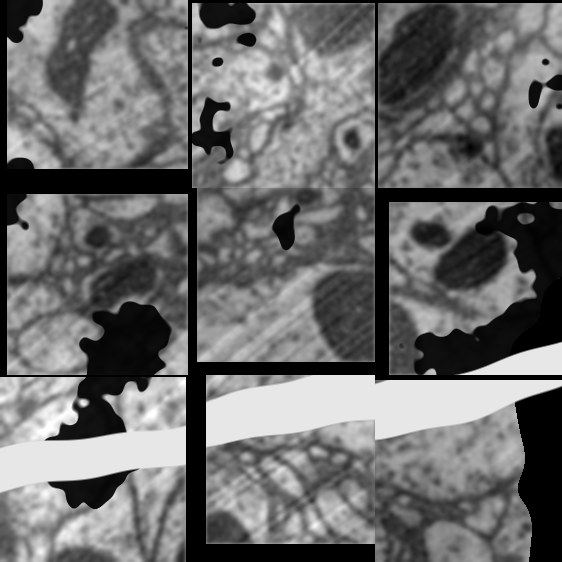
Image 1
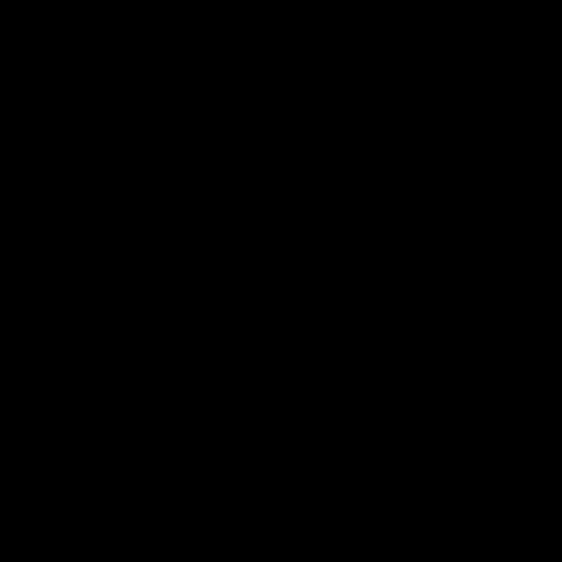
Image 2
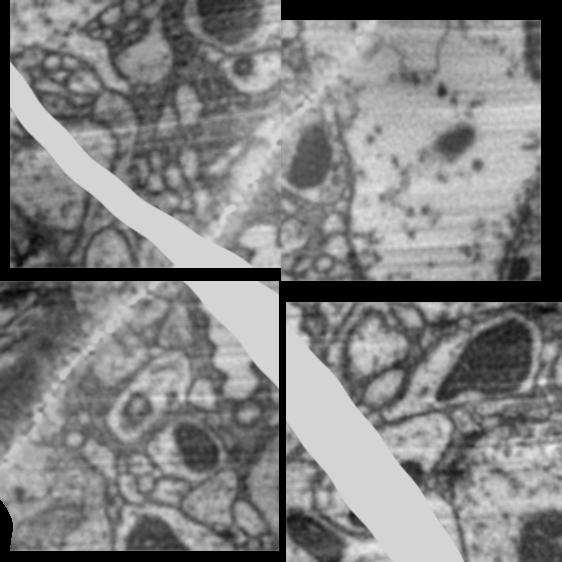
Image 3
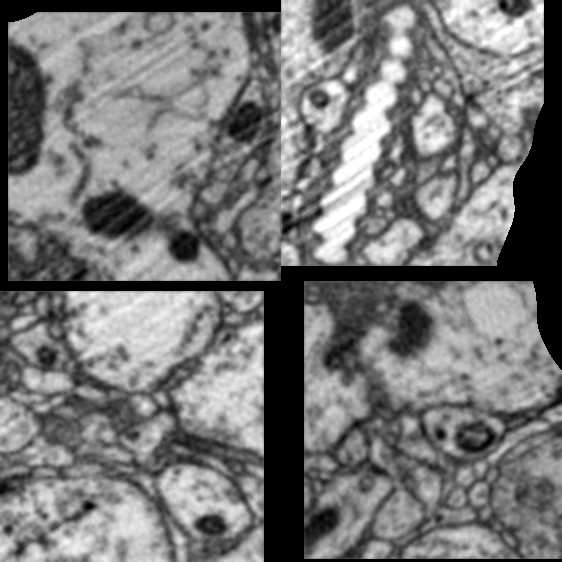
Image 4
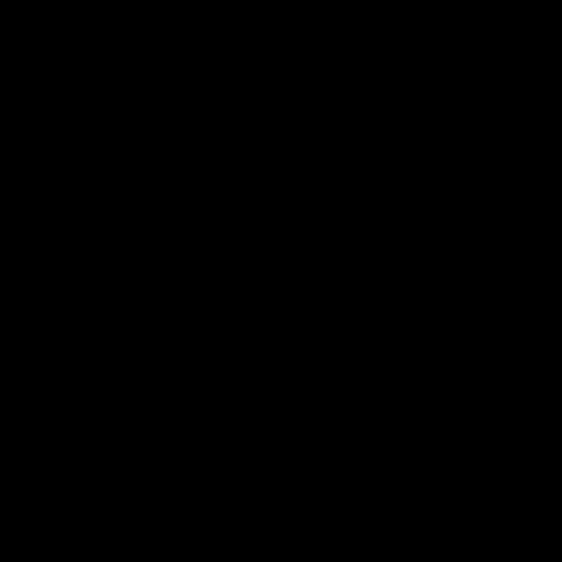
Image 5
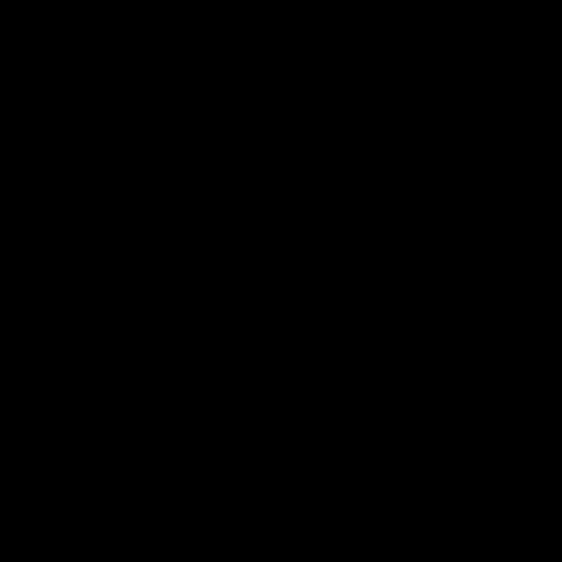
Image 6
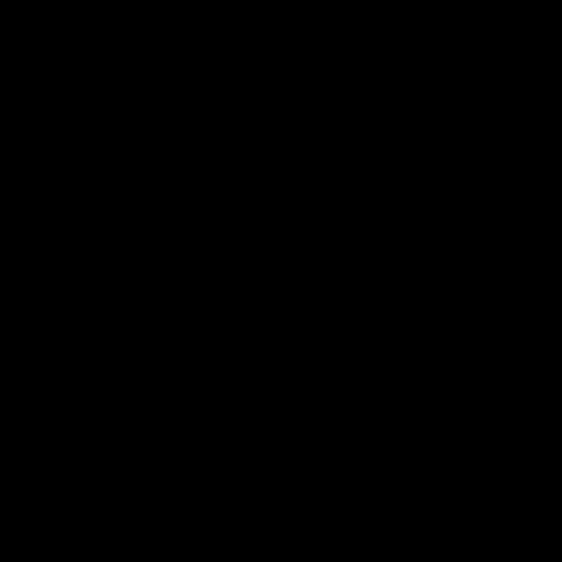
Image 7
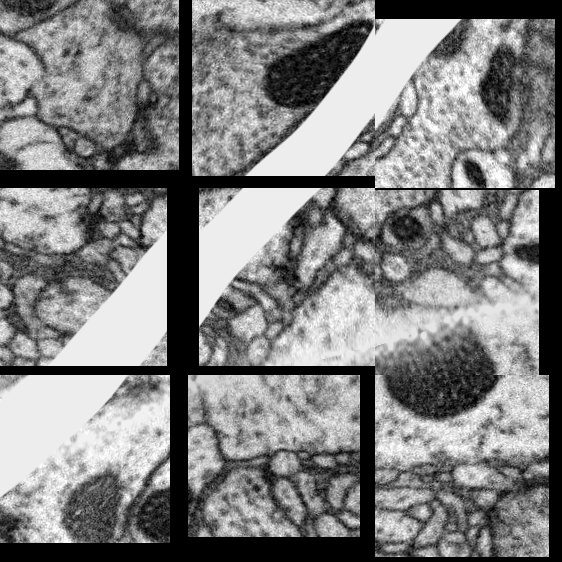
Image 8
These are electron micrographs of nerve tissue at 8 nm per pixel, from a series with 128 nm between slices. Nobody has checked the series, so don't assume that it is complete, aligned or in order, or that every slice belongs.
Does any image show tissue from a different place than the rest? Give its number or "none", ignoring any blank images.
none

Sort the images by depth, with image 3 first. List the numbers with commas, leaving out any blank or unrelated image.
3, 4, 8, 1

